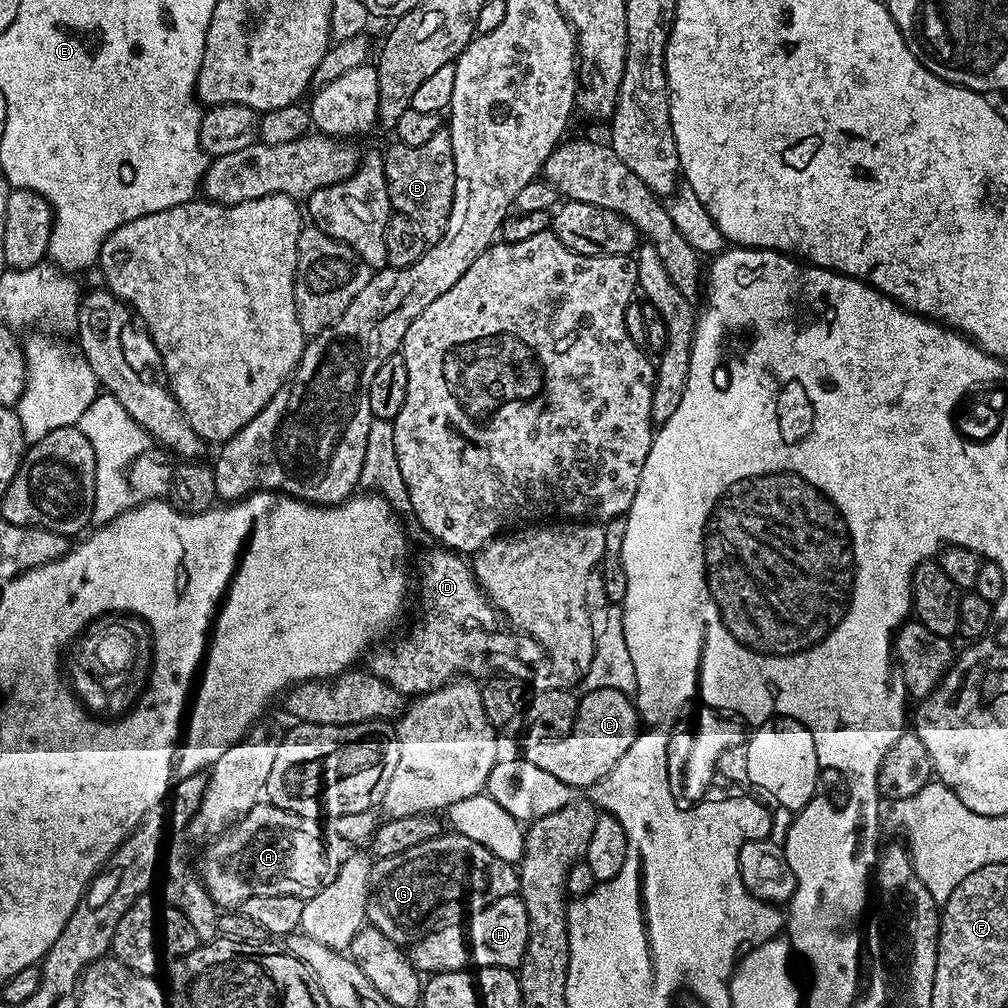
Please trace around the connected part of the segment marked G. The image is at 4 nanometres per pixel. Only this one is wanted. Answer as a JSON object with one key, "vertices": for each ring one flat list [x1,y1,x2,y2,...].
{"vertices":[[441,834,434,837,430,842,422,842,422,846,414,846,410,850,406,850,402,854,394,854,393,856,381,856,373,863,372,866,372,884,368,887,368,915,367,923,371,927,382,930,382,934,386,934,386,938,390,938,397,946,411,946,417,940,421,940,428,932,435,932,445,922,451,921,459,912,474,913,482,910,486,906,490,906,490,902,498,902,498,898,506,898,507,896,515,896,520,891,520,873,513,865,502,862,502,858,498,858,498,854,490,854,490,850,486,850,486,846,478,846,478,842,470,842,470,838,465,836,457,836,455,834]]}

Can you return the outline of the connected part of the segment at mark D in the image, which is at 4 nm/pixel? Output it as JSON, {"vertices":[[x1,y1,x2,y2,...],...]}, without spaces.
{"vertices":[[443,546,433,549,420,560,420,604,424,607,420,625,409,636,385,648,377,647,367,657,367,671,384,679,404,698,438,690,461,674,476,674,472,672,483,666,484,658,486,662,488,635,498,621,498,613,476,581,469,561]]}

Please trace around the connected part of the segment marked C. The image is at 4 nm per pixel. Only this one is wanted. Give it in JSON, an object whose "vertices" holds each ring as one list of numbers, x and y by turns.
{"vertices":[[594,690,584,692,576,706,576,721,566,736,550,739,546,742,534,742,534,746,523,749,523,759,529,764,539,766,554,774,561,782,566,782,577,790,587,790,591,784,597,784,614,766,618,758,630,750,636,737,642,731,640,716,633,697,618,690]]}

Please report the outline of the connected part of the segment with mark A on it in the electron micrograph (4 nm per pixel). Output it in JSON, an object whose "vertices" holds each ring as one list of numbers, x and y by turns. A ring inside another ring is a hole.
{"vertices":[[257,802,247,812,243,818,236,821,235,824,224,829,219,836,211,841,212,844,204,852,204,857,200,860,200,868,198,864,198,875,200,881,204,883,204,889,210,894,212,901,224,910,235,909,242,902,246,902,246,898,254,898,254,894,278,894,279,896,296,896,299,900,309,900,314,894,321,892,334,875,333,865,328,865,328,848,324,845,324,832,320,829,321,825,314,820,307,820,298,814,290,814,290,810,282,810,278,806,267,802]]}

